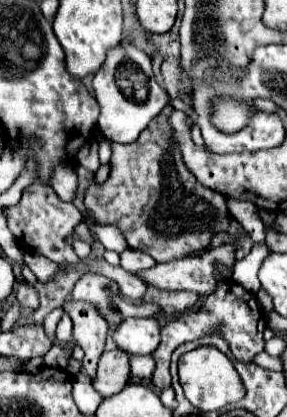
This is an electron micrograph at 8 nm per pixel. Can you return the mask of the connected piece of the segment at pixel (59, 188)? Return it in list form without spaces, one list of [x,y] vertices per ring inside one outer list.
[[[58,167],[58,171],[54,171],[52,189],[56,191],[56,195],[58,195],[62,201],[72,203],[74,197],[76,197],[76,189],[78,189],[76,173],[74,173],[74,171],[66,171],[64,167]]]

